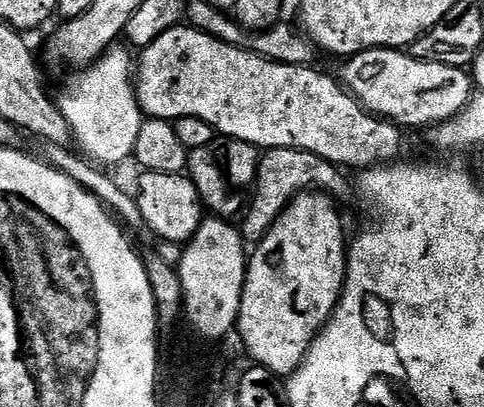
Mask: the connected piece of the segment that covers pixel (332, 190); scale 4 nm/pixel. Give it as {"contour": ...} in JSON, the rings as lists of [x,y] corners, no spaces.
{"contour":[[[269,148],[260,157],[256,190],[247,214],[242,221],[242,235],[245,241],[259,242],[274,226],[274,222],[286,210],[288,201],[309,190],[323,192],[333,198],[341,198],[348,192],[348,180],[337,165],[324,160],[318,154],[310,154],[297,148]]]}

